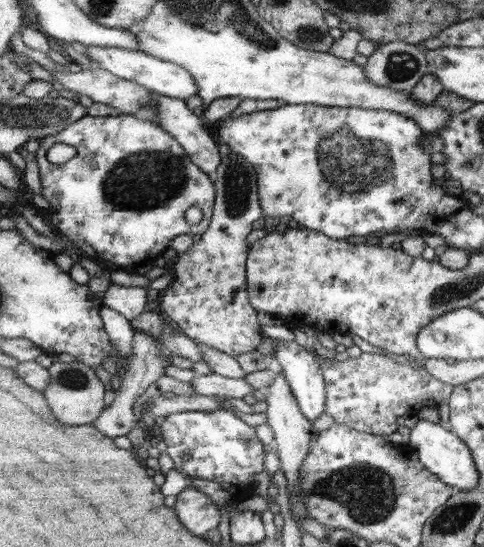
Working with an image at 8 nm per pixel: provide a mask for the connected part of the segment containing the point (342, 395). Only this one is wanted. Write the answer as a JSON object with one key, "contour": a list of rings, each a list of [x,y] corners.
{"contour":[[[363,352],[360,356],[339,361],[317,355],[327,386],[325,413],[337,424],[348,425],[363,433],[391,435],[397,431],[397,415],[413,415],[423,407],[436,407],[449,401],[453,386],[427,373],[424,367],[407,367],[383,354]]]}

